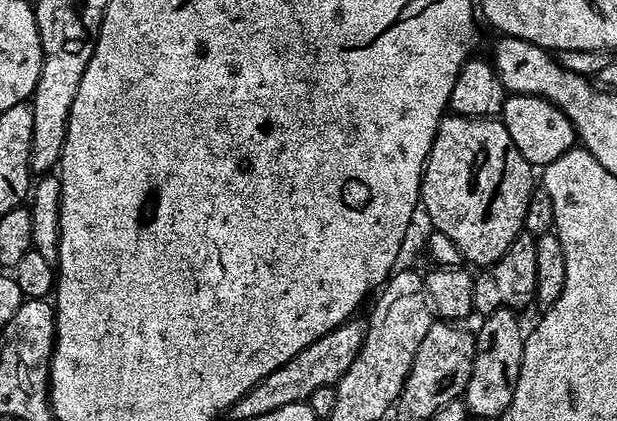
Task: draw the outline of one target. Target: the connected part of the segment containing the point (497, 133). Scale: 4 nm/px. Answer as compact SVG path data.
M452 112L440 119L440 127L436 129L436 135L434 136L432 147L428 153L428 161L424 163L424 176L420 179L422 209L430 216L435 230L442 232L446 236L450 236L450 240L454 240L454 244L460 250L461 259L463 259L465 263L473 262L474 265L480 266L476 268L488 268L484 266L490 265L491 262L498 261L499 258L511 248L512 241L514 241L519 234L522 234L524 230L524 217L527 214L528 202L531 200L534 191L532 173L534 173L534 167L523 158L522 153L518 152L518 148L515 147L514 141L510 138L510 133L508 133L502 121L492 116L470 118Z

